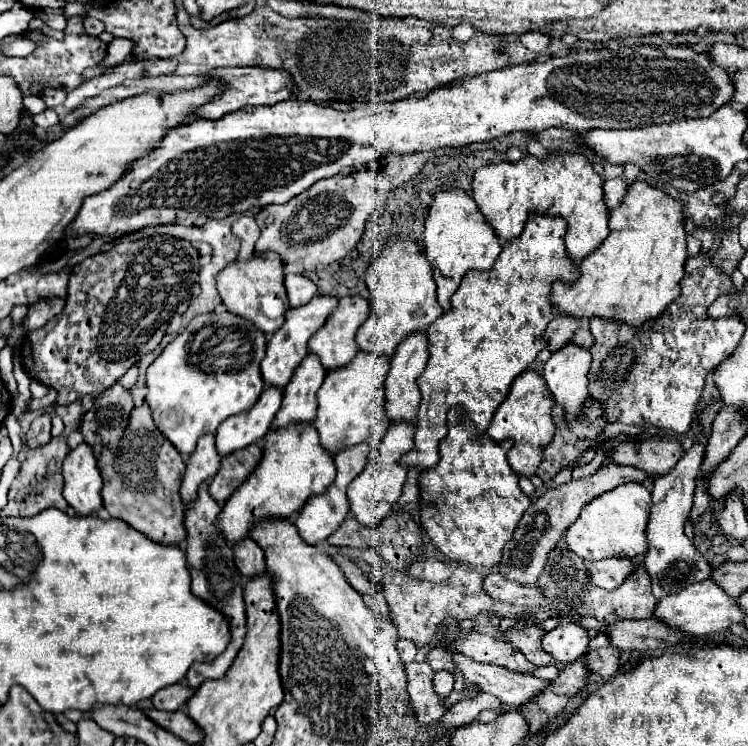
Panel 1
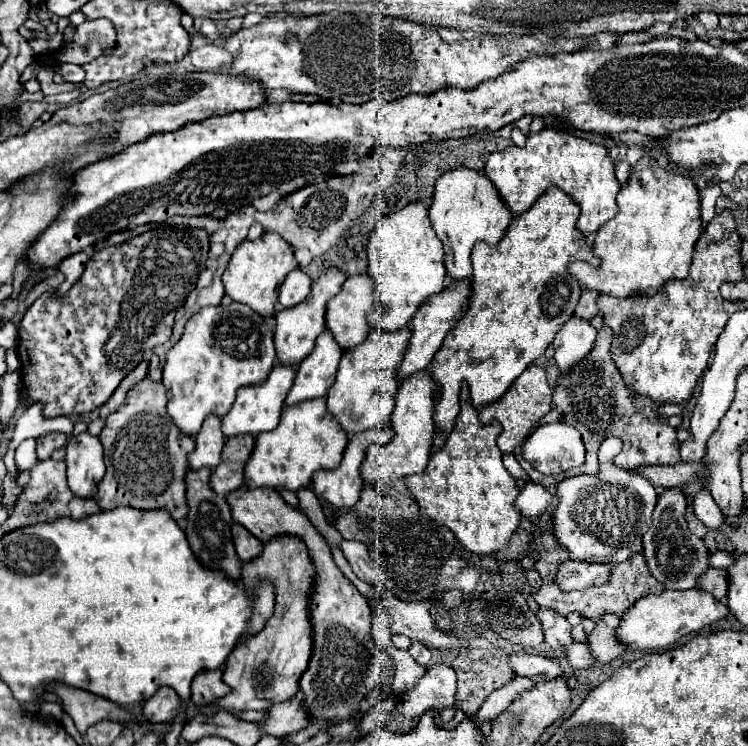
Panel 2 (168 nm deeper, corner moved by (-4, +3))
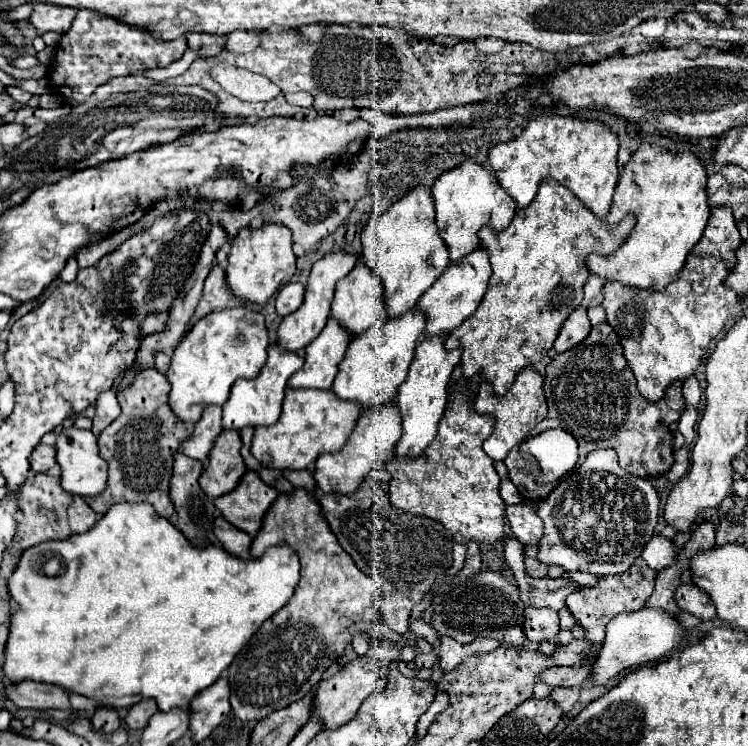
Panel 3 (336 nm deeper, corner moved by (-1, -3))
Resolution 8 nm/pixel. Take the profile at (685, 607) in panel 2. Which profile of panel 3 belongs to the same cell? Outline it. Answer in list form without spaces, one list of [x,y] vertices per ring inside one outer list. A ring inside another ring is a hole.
[[[643,607],[629,615],[617,615],[617,619],[609,621],[607,637],[593,663],[593,675],[591,675],[593,685],[605,685],[625,671],[635,671],[635,667],[641,667],[645,663],[663,657],[681,641],[683,633],[685,629],[675,621],[675,617],[663,609]]]

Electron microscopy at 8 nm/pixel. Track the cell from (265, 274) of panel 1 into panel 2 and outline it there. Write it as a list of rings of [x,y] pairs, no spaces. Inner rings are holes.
[[[264,233],[262,237],[258,237],[254,241],[246,239],[242,245],[236,247],[236,251],[232,253],[232,259],[222,275],[222,283],[224,283],[226,295],[232,301],[250,305],[262,317],[272,319],[276,313],[280,285],[284,283],[286,275],[294,269],[296,269],[296,261],[294,261],[292,247],[288,247],[288,243],[278,233]]]

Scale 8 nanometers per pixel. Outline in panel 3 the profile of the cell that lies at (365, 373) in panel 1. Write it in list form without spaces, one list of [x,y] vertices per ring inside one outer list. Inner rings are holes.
[[[411,309],[401,317],[387,319],[381,325],[369,327],[365,333],[353,337],[343,361],[339,363],[339,373],[333,383],[333,393],[339,399],[357,401],[361,409],[385,405],[397,395],[397,387],[407,379],[409,363],[413,361],[413,351],[421,331],[425,329],[425,315]]]

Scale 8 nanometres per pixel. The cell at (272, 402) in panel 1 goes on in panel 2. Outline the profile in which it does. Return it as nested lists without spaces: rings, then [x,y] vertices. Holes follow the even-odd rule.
[[[274,365],[272,377],[268,377],[268,381],[264,381],[264,385],[258,385],[252,389],[240,389],[232,409],[222,419],[222,433],[226,437],[238,437],[238,435],[254,435],[256,437],[264,431],[276,429],[276,425],[280,421],[284,399],[286,399],[288,391],[292,389],[294,377],[296,377],[296,367]]]

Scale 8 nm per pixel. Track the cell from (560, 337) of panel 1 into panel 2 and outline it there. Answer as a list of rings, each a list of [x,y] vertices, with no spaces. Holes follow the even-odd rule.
[[[584,289],[582,295],[580,295],[580,301],[578,301],[578,305],[576,305],[574,317],[580,317],[580,319],[590,321],[594,315],[598,315],[598,309],[596,309],[596,297],[598,297],[596,291]]]

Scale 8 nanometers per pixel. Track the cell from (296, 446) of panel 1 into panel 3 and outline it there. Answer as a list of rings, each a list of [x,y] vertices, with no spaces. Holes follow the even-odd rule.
[[[289,387],[277,423],[255,429],[251,453],[257,461],[265,461],[273,469],[309,469],[321,453],[333,453],[337,447],[343,447],[359,415],[361,407],[355,401],[337,399],[333,391]]]

